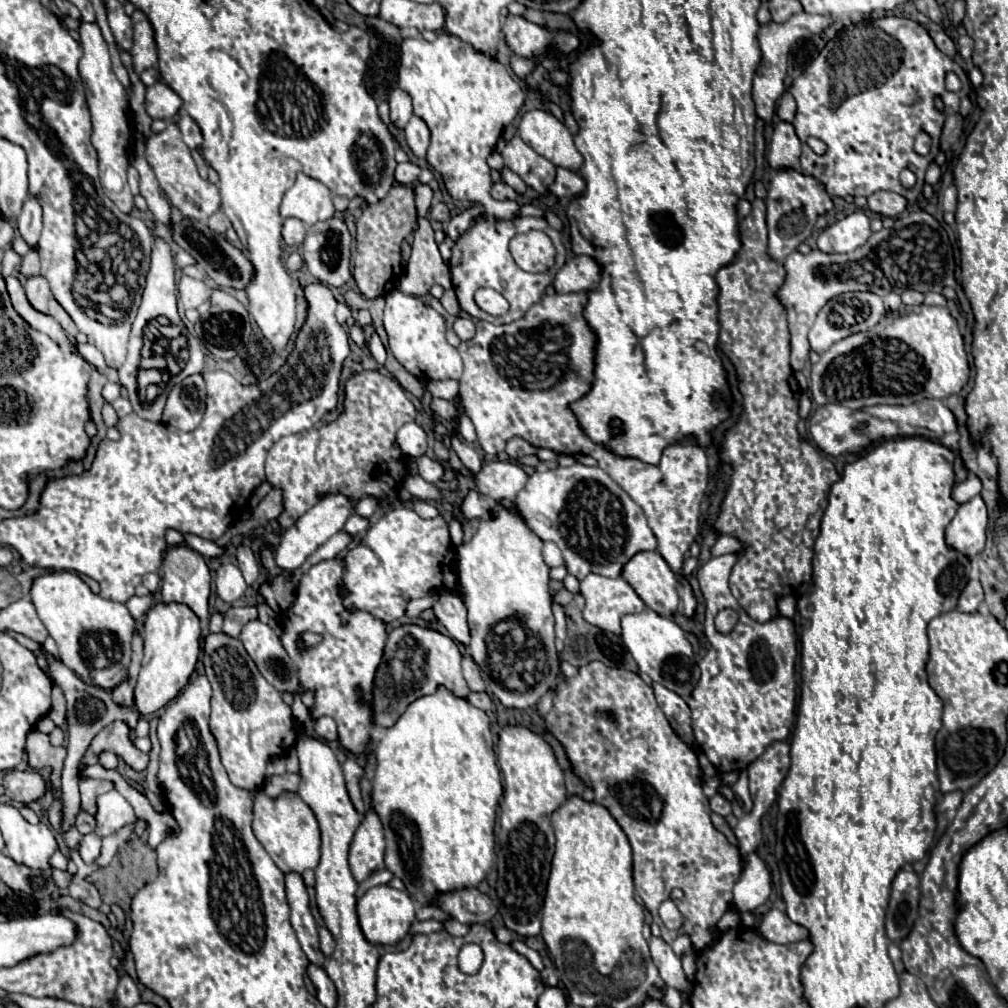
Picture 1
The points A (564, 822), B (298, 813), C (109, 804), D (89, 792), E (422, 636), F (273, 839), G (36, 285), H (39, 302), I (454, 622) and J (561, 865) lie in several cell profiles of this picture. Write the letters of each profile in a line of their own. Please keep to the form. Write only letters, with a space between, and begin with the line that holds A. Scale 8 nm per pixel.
A J
B F
C
D
E
G H
I

